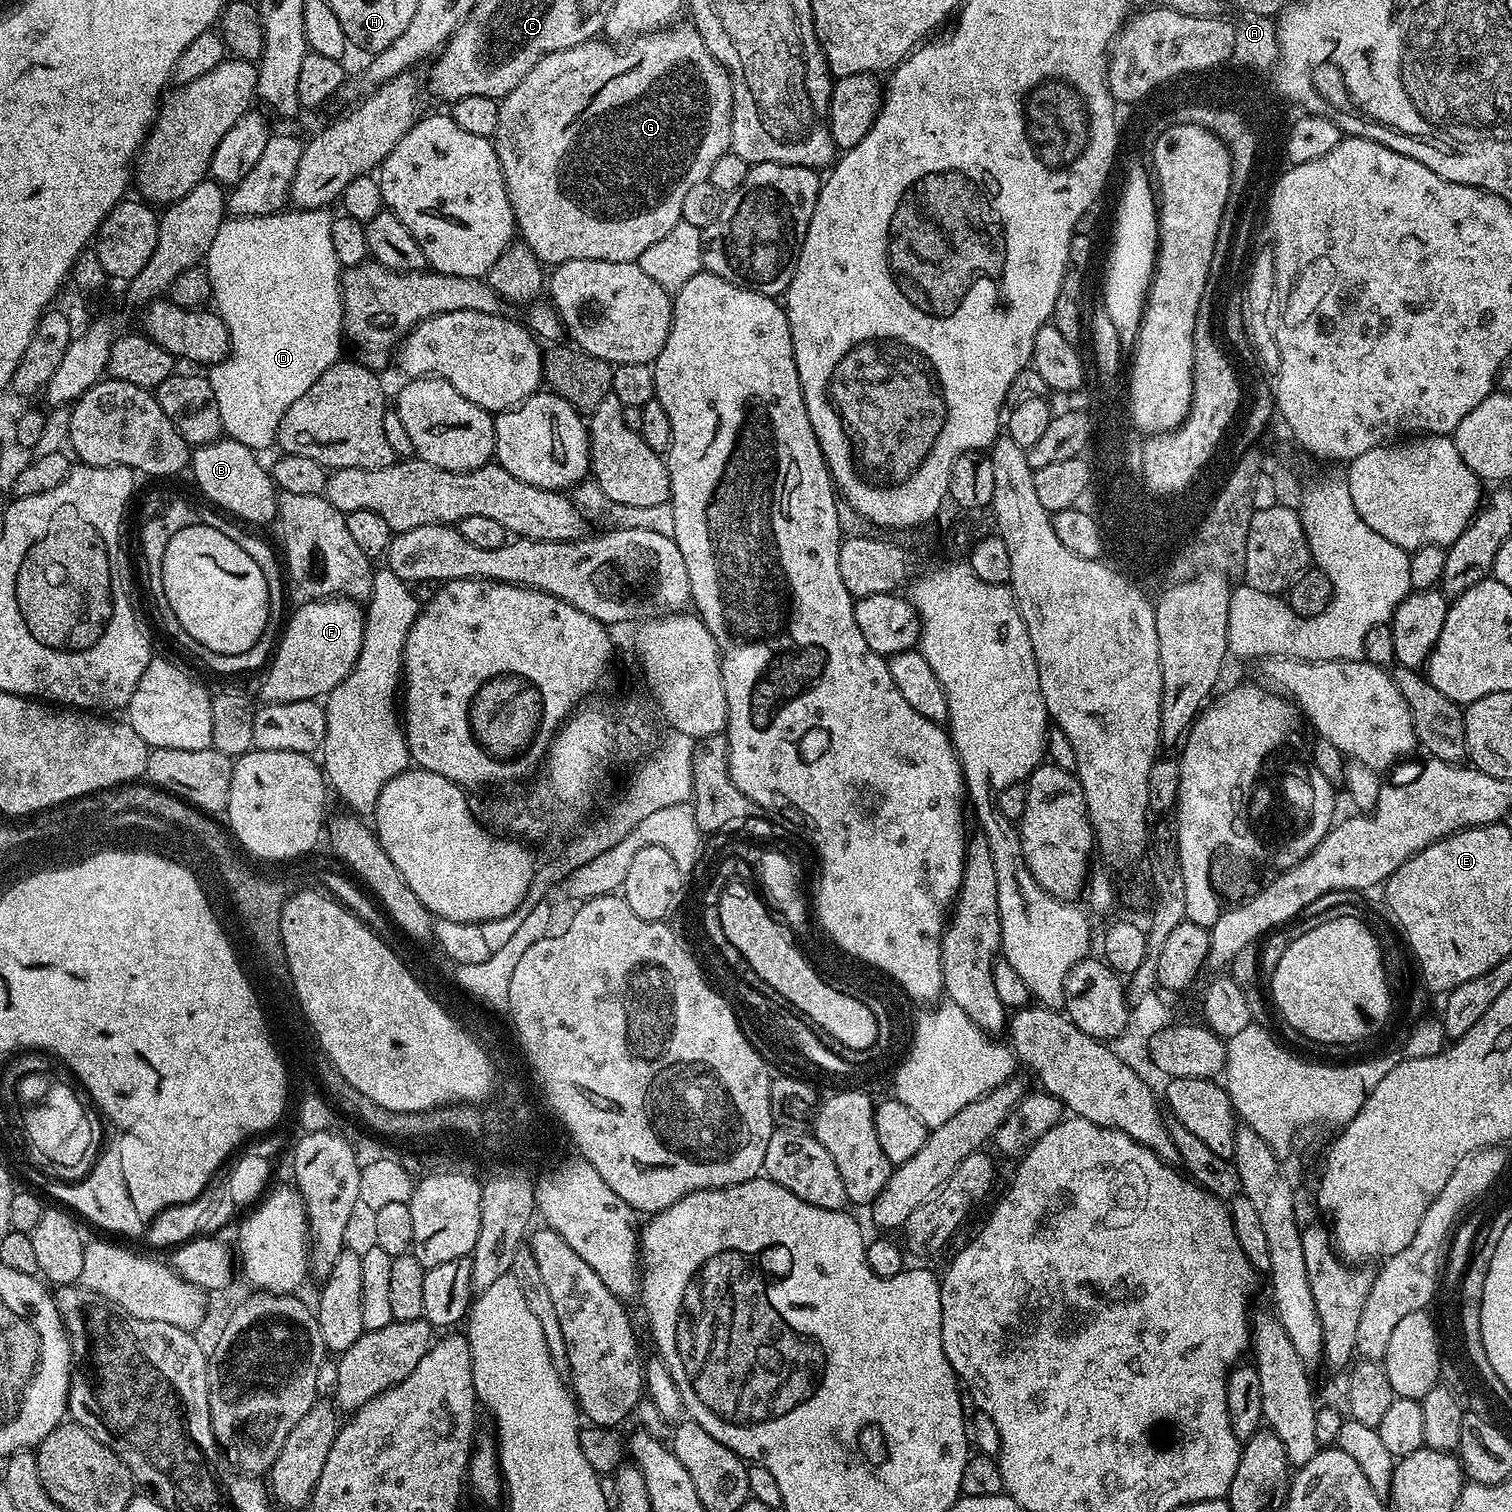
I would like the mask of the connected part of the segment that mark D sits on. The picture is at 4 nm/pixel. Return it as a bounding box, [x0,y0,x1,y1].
[206,208,345,450]

